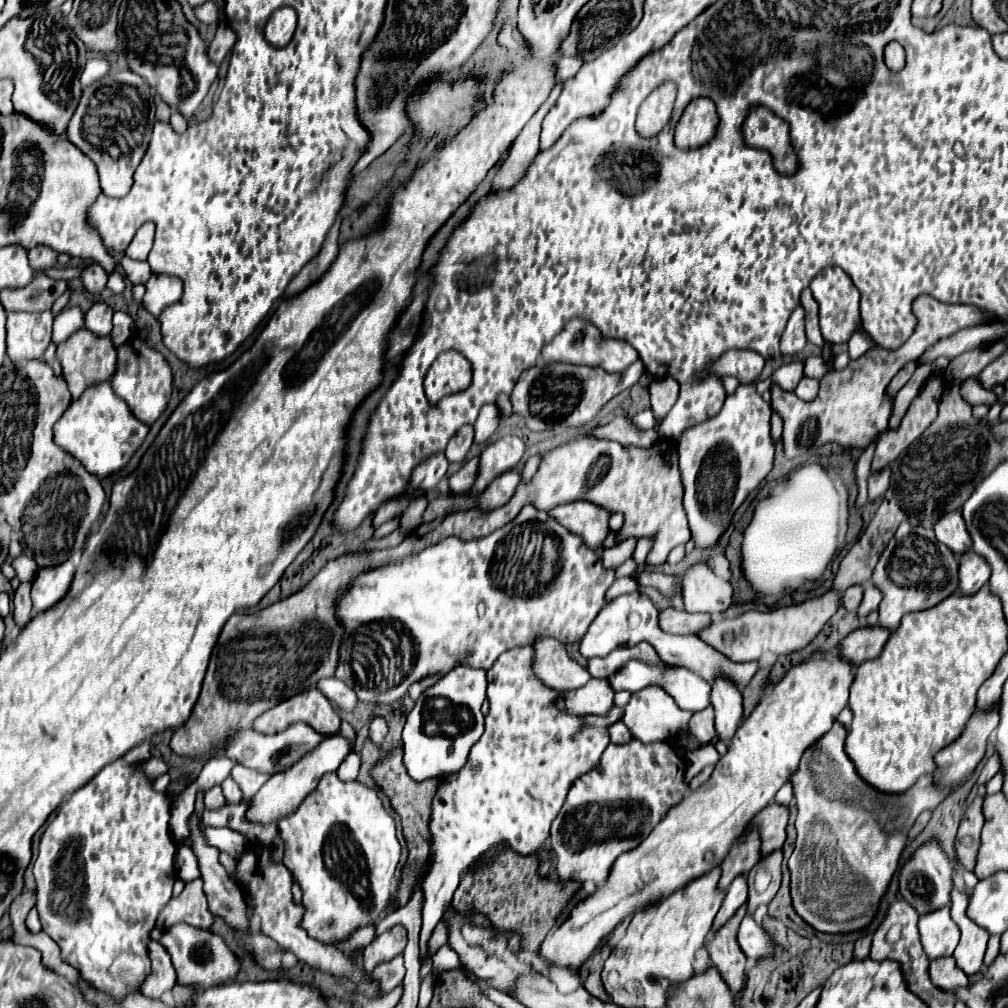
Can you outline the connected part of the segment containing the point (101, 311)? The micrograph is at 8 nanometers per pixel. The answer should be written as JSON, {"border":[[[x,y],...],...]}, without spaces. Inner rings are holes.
{"border":[[[95,302],[89,308],[89,312],[85,314],[85,328],[89,328],[91,332],[95,332],[99,336],[107,336],[113,328],[111,316],[113,316],[111,306],[107,306],[105,302]]]}

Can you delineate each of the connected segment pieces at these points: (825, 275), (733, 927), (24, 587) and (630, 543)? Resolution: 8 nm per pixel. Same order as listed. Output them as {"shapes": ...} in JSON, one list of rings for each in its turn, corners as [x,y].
{"shapes":[[[[827,268],[811,282],[811,292],[813,298],[819,304],[819,326],[823,332],[823,338],[829,344],[841,344],[851,338],[851,334],[857,330],[859,324],[859,298],[861,292],[853,286],[853,282],[847,282],[847,274],[841,268]]],[[[745,904],[733,914],[733,918],[717,930],[717,934],[709,942],[709,956],[713,966],[719,970],[721,978],[727,982],[731,992],[739,992],[743,988],[745,978],[745,954],[737,946],[737,930],[745,916]]],[[[21,582],[19,588],[13,594],[13,616],[15,616],[15,622],[19,626],[27,624],[29,618],[31,618],[31,614],[33,614],[29,590],[31,590],[31,582]]],[[[627,538],[625,542],[619,542],[619,544],[603,550],[603,554],[601,554],[603,566],[605,568],[617,568],[617,566],[621,566],[625,560],[629,560],[633,556],[635,544],[637,544],[637,538]]]]}

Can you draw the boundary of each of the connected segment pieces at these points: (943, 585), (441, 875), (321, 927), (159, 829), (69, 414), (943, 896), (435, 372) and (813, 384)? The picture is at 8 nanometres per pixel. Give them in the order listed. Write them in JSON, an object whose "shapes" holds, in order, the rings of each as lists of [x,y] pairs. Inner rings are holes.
{"shapes":[[[[907,520],[897,528],[897,534],[883,550],[873,570],[873,584],[883,594],[879,606],[879,624],[889,630],[895,630],[903,614],[931,608],[957,590],[957,558],[945,544],[937,542],[931,528],[923,528],[919,524],[913,526]]],[[[513,648],[501,654],[497,662],[489,668],[487,680],[487,698],[491,702],[491,710],[485,716],[485,732],[479,742],[473,746],[469,754],[469,762],[449,776],[437,790],[433,798],[433,814],[431,814],[431,836],[433,836],[433,860],[425,878],[425,904],[423,904],[423,926],[421,926],[421,958],[427,952],[427,940],[443,918],[445,910],[451,906],[453,892],[459,886],[461,876],[469,870],[469,866],[491,846],[499,842],[507,842],[519,854],[535,854],[545,838],[549,836],[549,826],[557,812],[561,810],[565,796],[581,774],[589,772],[599,764],[601,750],[609,744],[607,726],[621,720],[623,710],[613,708],[607,716],[567,716],[557,712],[555,696],[557,692],[545,686],[531,670],[533,648]],[[581,722],[587,724],[583,732],[579,732]]],[[[325,774],[313,790],[289,818],[279,822],[279,834],[285,842],[283,864],[291,870],[303,890],[303,922],[301,926],[309,936],[327,942],[339,944],[355,930],[377,922],[383,916],[385,906],[391,898],[391,882],[401,858],[401,846],[397,840],[395,820],[385,812],[377,792],[359,782],[343,782],[337,774]]],[[[121,760],[111,762],[97,776],[93,776],[85,786],[81,786],[77,792],[73,792],[61,804],[59,812],[49,822],[45,832],[41,834],[39,856],[35,860],[33,874],[35,874],[35,880],[37,880],[37,910],[39,910],[39,920],[43,924],[43,932],[49,934],[59,944],[61,958],[65,962],[69,962],[73,968],[77,968],[81,972],[81,978],[89,986],[93,986],[101,994],[109,994],[115,1002],[125,1000],[125,996],[131,994],[131,992],[141,992],[141,982],[145,982],[145,974],[149,974],[149,970],[151,970],[151,962],[149,962],[149,954],[147,954],[145,946],[151,940],[149,934],[157,924],[159,912],[171,900],[171,888],[173,888],[173,882],[175,882],[175,866],[173,866],[175,850],[177,850],[175,840],[169,834],[169,800],[167,800],[167,796],[155,792],[153,786],[151,786],[151,780],[145,774],[137,772],[133,766],[129,766]]],[[[99,382],[99,386],[89,386],[81,398],[71,400],[65,414],[53,426],[53,440],[57,446],[79,458],[79,462],[99,478],[121,470],[133,452],[143,444],[149,426],[133,418],[129,406],[115,396],[109,382]]],[[[933,836],[929,838],[923,846],[919,846],[901,866],[899,870],[899,890],[901,896],[919,912],[931,912],[937,910],[941,906],[949,906],[949,892],[953,888],[953,866],[947,858],[947,854],[943,852],[939,840]]],[[[455,350],[439,354],[437,362],[433,362],[425,378],[425,394],[429,402],[437,404],[445,394],[467,388],[469,376],[471,366],[463,354],[457,354]]],[[[804,376],[804,383],[802,380],[798,385],[797,390],[801,391],[804,386],[804,400],[811,401],[817,396],[819,392],[819,385],[819,380]]]]}

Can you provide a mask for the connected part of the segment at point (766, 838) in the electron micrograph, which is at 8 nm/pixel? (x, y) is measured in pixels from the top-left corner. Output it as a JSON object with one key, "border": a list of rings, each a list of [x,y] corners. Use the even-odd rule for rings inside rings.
{"border":[[[769,804],[765,810],[761,810],[749,824],[749,830],[759,830],[761,838],[761,858],[771,854],[773,850],[781,850],[785,842],[785,826],[787,826],[787,806],[781,804]]]}

